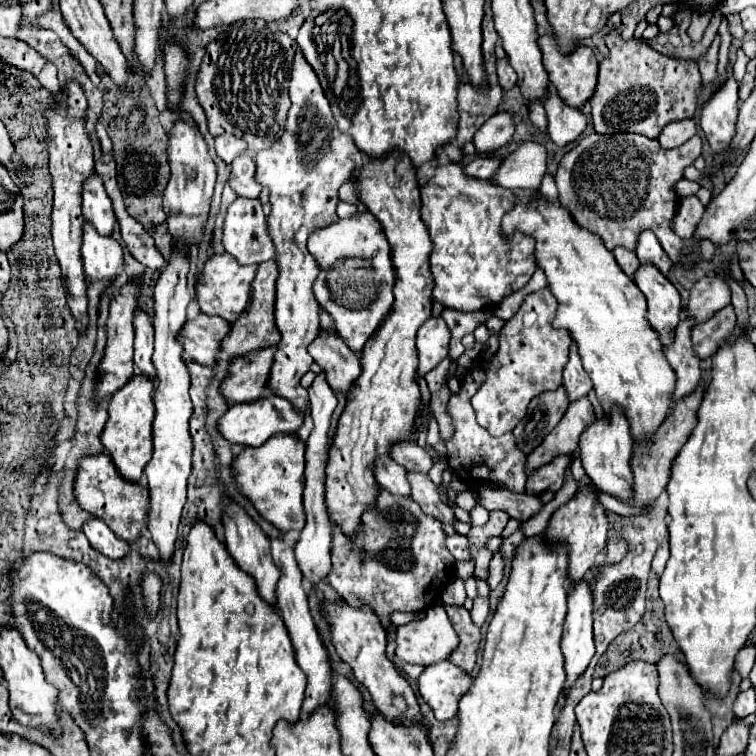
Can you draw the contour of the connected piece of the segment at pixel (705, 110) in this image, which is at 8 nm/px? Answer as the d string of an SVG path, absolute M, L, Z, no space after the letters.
M734 77L726 79L716 93L700 109L700 127L712 151L728 149L738 117L738 83Z

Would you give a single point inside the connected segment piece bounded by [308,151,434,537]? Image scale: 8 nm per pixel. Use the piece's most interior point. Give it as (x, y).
(382, 404)

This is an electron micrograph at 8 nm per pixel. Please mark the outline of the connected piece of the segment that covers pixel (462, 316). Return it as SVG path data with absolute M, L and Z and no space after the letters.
M444 309L442 317L446 325L452 331L452 341L450 341L450 359L456 361L456 357L464 351L460 339L466 333L474 333L478 325L484 323L486 317L490 317L490 311L470 311L470 313L458 313L456 309Z

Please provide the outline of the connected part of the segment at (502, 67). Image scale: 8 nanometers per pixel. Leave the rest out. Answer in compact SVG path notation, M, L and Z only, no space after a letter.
M498 59L496 61L496 73L498 73L498 81L500 81L502 89L506 89L506 91L512 89L518 81L518 77L516 77L512 65L508 63L508 59Z

